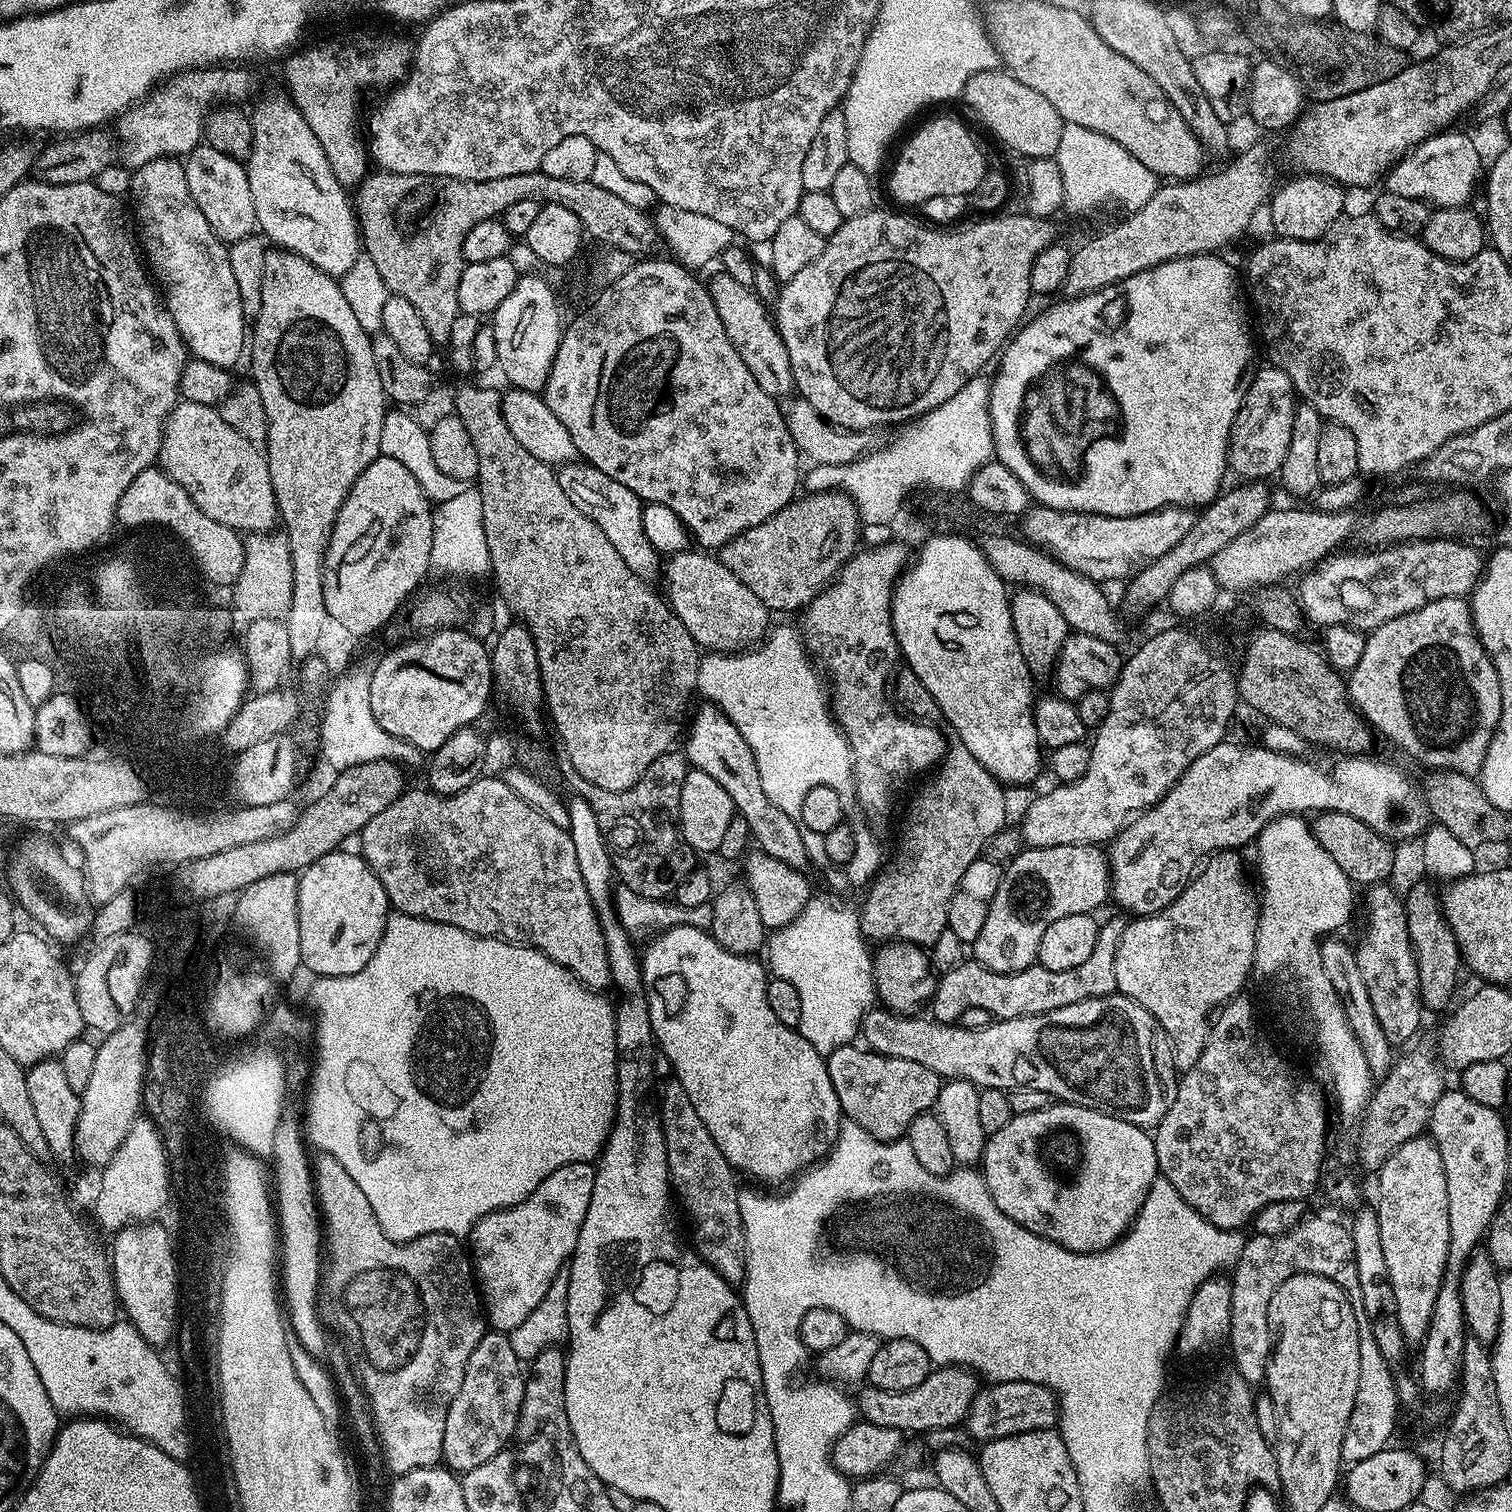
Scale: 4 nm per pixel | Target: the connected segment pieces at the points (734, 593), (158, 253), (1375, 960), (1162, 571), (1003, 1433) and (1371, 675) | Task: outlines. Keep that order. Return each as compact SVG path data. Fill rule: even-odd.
M689 548L683 552L671 555L663 565L662 581L664 580L665 597L672 608L672 612L682 622L697 645L708 652L722 652L734 654L747 648L759 645L767 636L772 621L770 610L758 598L758 594L747 589L730 570L726 569L719 557L711 553Z
M163 156L151 160L146 162L146 166L135 169L133 176L136 176L132 180L132 188L136 191L136 216L141 224L138 232L142 237L142 252L162 293L163 303L174 318L174 326L178 326L184 335L184 345L195 359L231 369L232 364L238 363L240 355L246 352L246 317L242 310L242 298L238 298L238 285L230 270L225 241L216 237L214 230L210 230L210 222L206 222L202 215L202 210L198 210L198 202L194 202L194 194L190 194L184 165L179 159Z
M1388 882L1373 884L1364 893L1364 933L1360 936L1360 944L1355 945L1358 970L1362 970L1362 982L1366 982L1366 991L1374 1006L1374 1018L1378 1018L1382 1034L1393 1046L1407 1045L1420 1028L1422 1005L1418 990L1418 966L1406 926L1404 901L1401 893L1396 892Z
M1240 482L1237 488L1221 491L1220 495L1207 505L1197 515L1194 526L1190 526L1190 531L1178 542L1178 546L1167 554L1162 554L1158 562L1150 562L1141 572L1136 573L1127 581L1128 589L1124 592L1124 604L1132 612L1144 612L1147 608L1152 608L1156 603L1167 601L1174 581L1182 573L1191 568L1198 568L1207 565L1218 550L1225 546L1230 546L1238 534L1243 534L1245 530L1250 530L1262 514L1266 514L1269 508L1273 507L1272 492L1264 482Z
M1025 1380L993 1383L991 1386L981 1387L977 1392L968 1412L966 1429L974 1439L987 1442L1038 1428L1056 1428L1059 1415L1058 1397L1046 1386Z
M1465 597L1438 598L1438 602L1422 606L1422 610L1402 614L1402 618L1367 633L1362 658L1346 683L1356 711L1379 735L1381 732L1406 755L1425 764L1425 769L1465 772L1468 776L1479 773L1502 718L1502 686L1494 662L1476 636L1472 606Z

